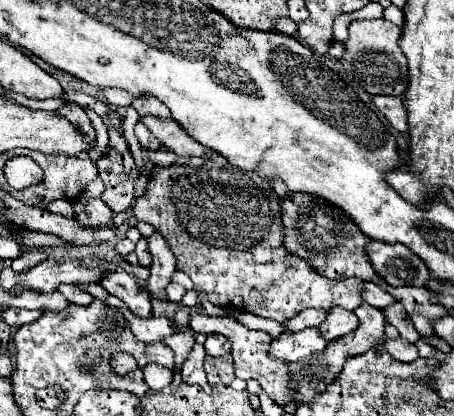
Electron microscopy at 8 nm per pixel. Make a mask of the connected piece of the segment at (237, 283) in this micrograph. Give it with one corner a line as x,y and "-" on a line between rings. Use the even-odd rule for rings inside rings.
206,161
202,167
190,167
190,165
170,165
170,167
154,167
150,171
150,183
146,187
146,193
136,197
134,205
132,205
132,215
138,219
138,221
144,221
144,223
150,223
154,229
158,229
164,239
168,241
170,249
174,251
176,255
176,261
178,261
178,269
184,271
192,283
194,283
194,289
198,291
204,291
208,295
208,299
214,303
214,305
220,305
220,307
232,307
232,309
240,309
240,311
248,311
248,313
254,313
254,315
260,315
260,317
268,317
268,319
274,319
274,321
286,321
290,317
294,317
296,313
300,313
302,309
308,309
308,307
314,307
314,309
332,309
332,307
344,307
344,309
356,309
360,303
362,303
362,297
360,297
360,291
362,291
362,281
358,279
326,279
322,275
318,275
304,259
298,259
296,255
286,255
286,251
282,251
282,219
280,219
280,199
278,195
272,191
270,183
266,179
262,179
260,175
252,173
252,171
244,171
244,169
238,169
234,165
218,165
218,163
212,163
212,161

